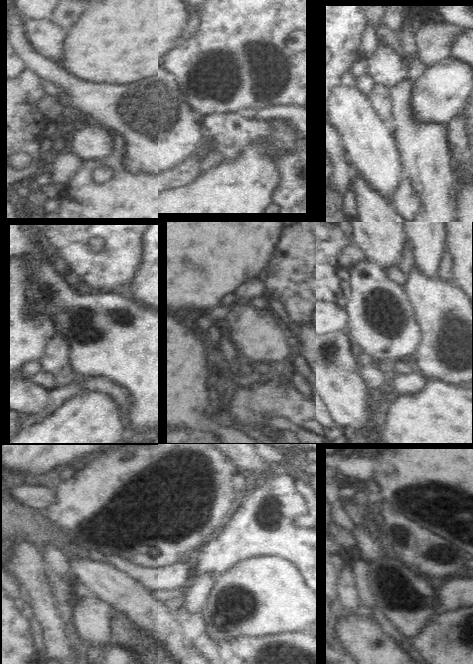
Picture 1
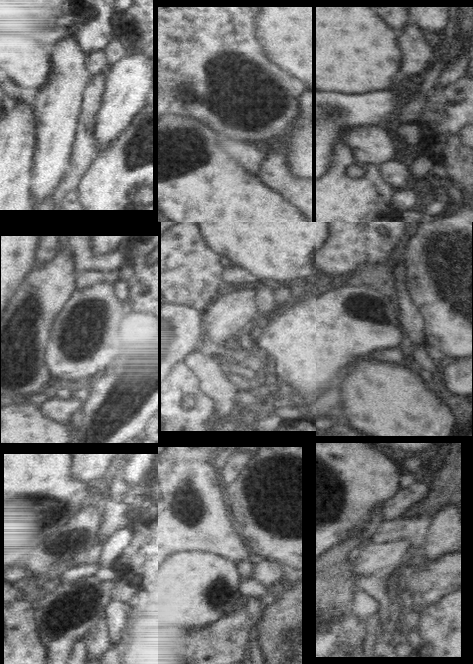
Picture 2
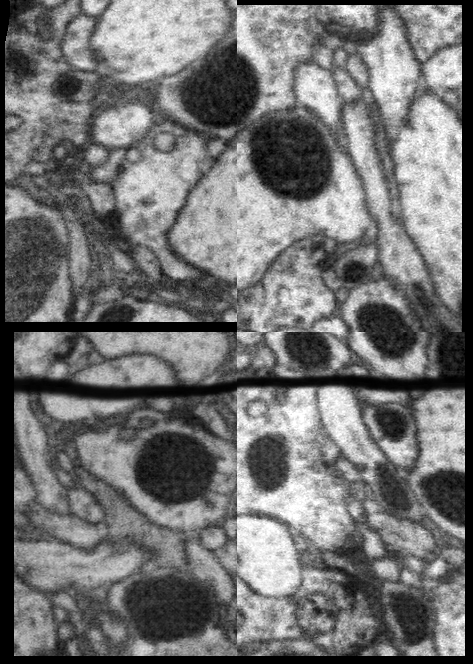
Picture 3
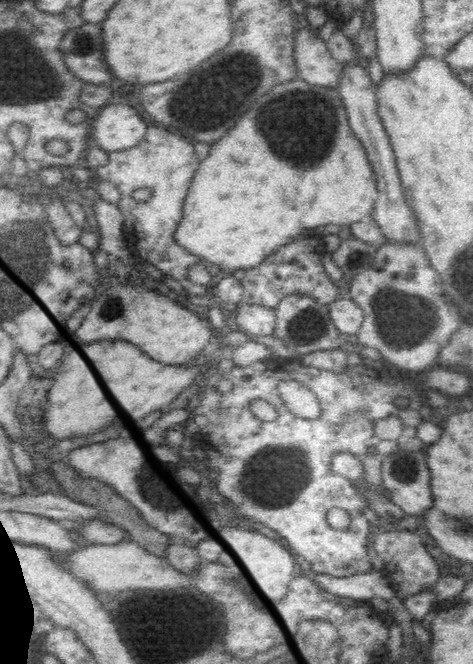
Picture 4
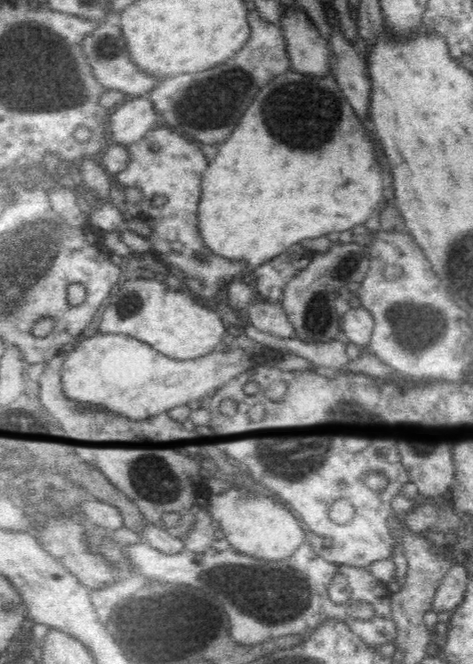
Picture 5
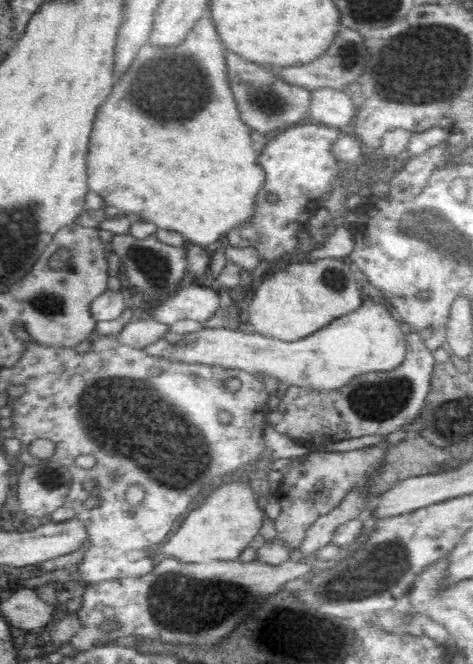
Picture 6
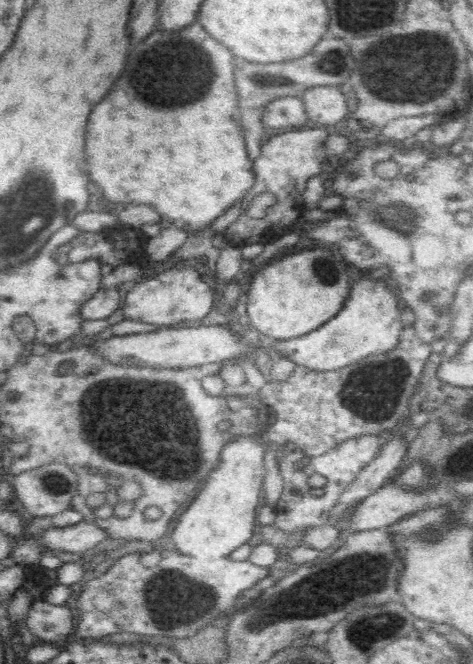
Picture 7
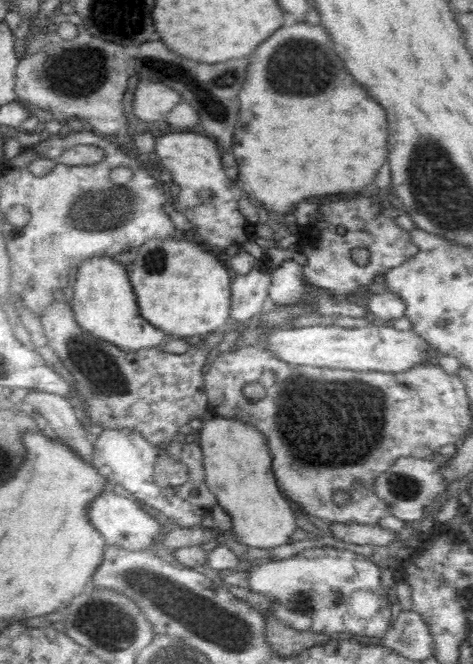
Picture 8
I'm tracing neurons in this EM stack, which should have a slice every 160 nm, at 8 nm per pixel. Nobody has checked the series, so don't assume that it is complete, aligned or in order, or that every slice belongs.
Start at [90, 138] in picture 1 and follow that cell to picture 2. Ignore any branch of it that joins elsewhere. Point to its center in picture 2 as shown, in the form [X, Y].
[370, 145]

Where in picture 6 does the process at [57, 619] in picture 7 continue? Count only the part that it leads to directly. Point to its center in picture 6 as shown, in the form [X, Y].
[23, 609]

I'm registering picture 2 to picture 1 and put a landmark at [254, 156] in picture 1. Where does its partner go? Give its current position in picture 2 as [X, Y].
[204, 172]

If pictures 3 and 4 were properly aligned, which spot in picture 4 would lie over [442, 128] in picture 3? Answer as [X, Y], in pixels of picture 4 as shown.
[451, 118]

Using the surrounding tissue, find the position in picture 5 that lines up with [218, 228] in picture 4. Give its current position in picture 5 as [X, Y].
[225, 234]

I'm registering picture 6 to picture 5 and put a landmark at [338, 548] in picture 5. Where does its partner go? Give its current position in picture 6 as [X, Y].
[135, 563]

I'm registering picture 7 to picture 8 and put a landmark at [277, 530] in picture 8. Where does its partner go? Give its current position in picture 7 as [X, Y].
[195, 530]

